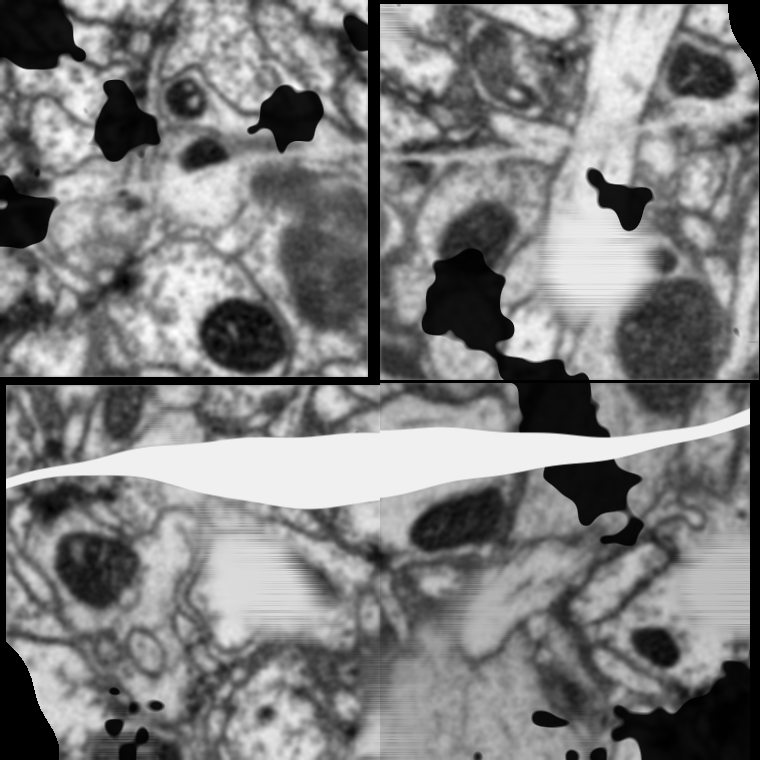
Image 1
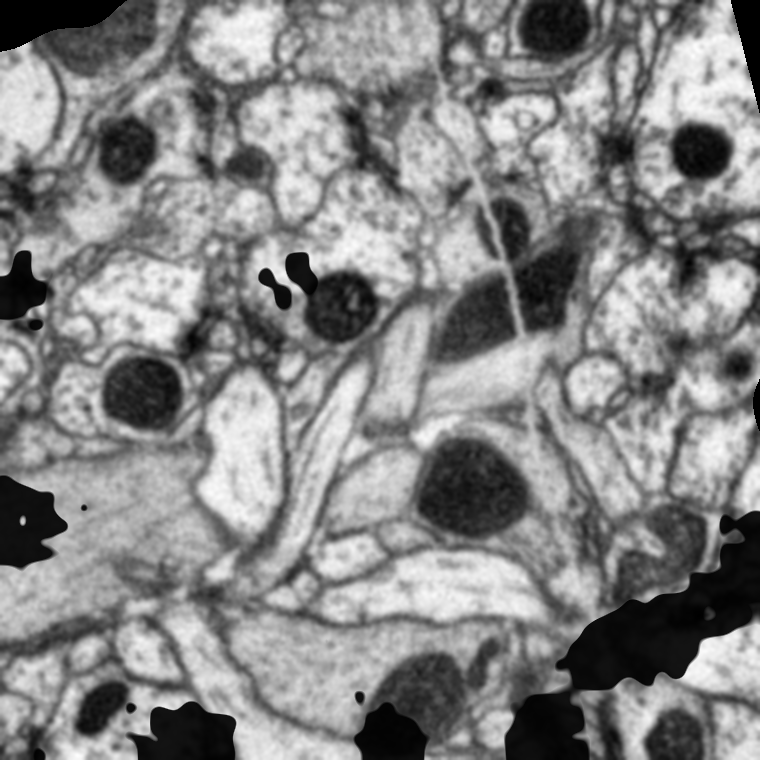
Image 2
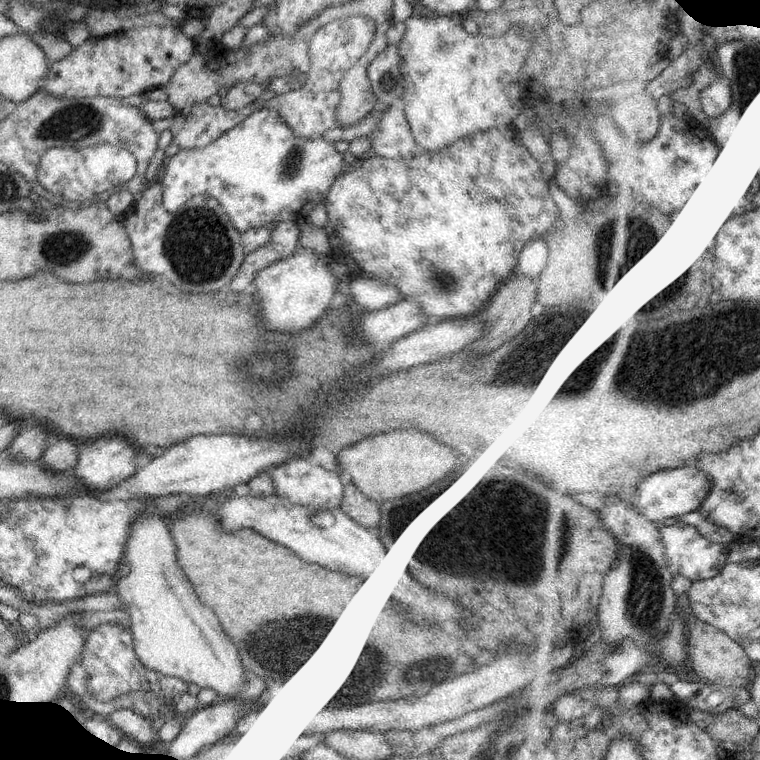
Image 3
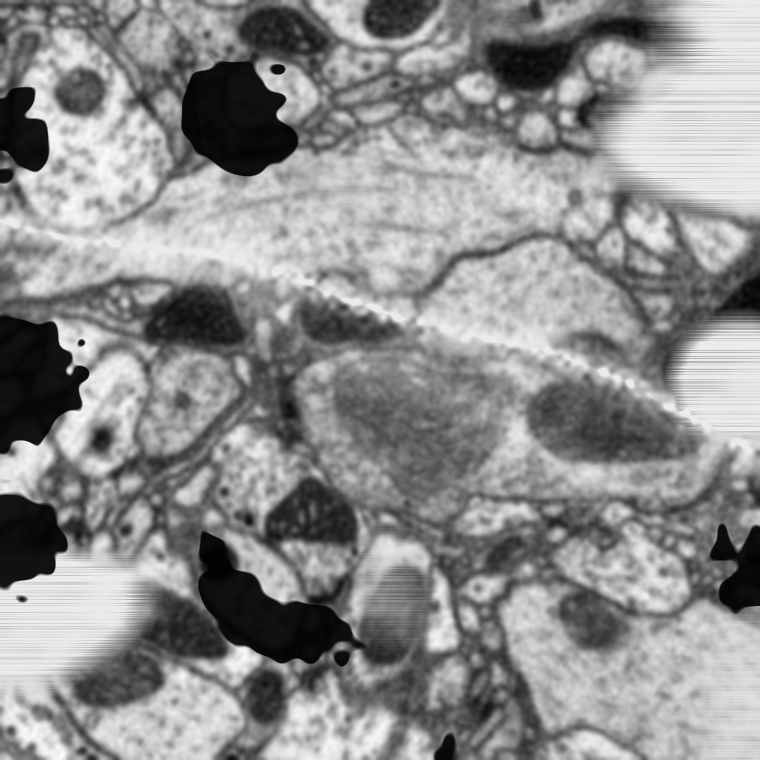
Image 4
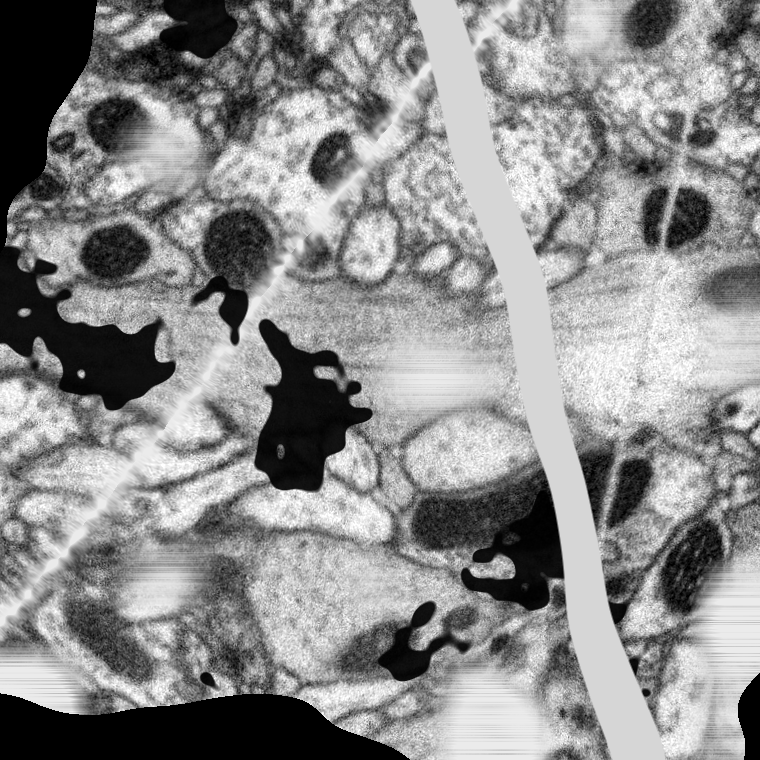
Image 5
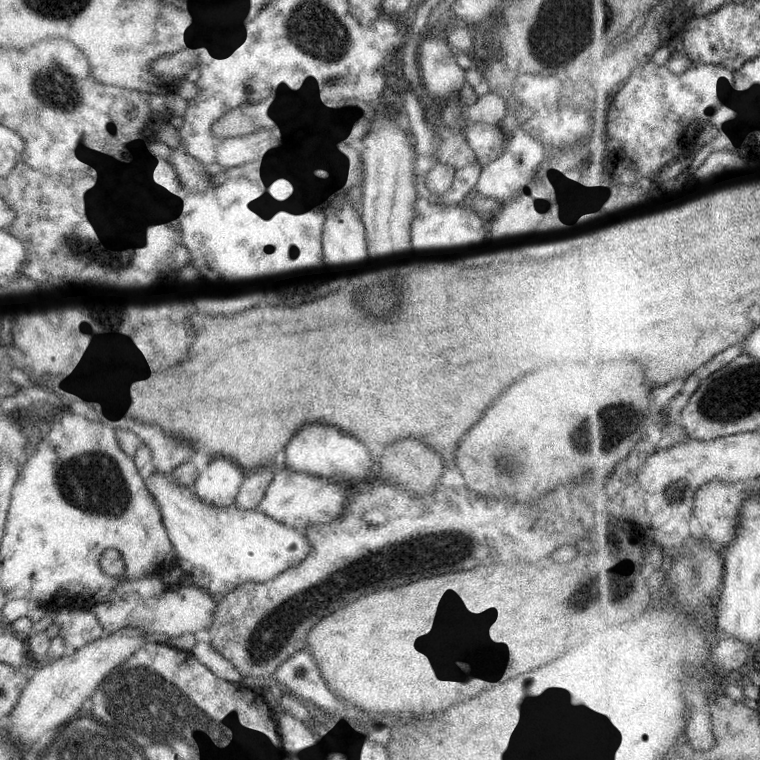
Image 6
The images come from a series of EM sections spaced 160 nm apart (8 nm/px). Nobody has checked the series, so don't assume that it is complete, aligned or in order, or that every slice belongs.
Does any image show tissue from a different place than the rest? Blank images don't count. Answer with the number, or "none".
4

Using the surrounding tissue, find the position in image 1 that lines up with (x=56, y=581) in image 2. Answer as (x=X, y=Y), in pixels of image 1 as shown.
(x=504, y=674)

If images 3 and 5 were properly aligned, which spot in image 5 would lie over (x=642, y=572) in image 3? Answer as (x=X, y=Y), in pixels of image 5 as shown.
(x=694, y=507)

